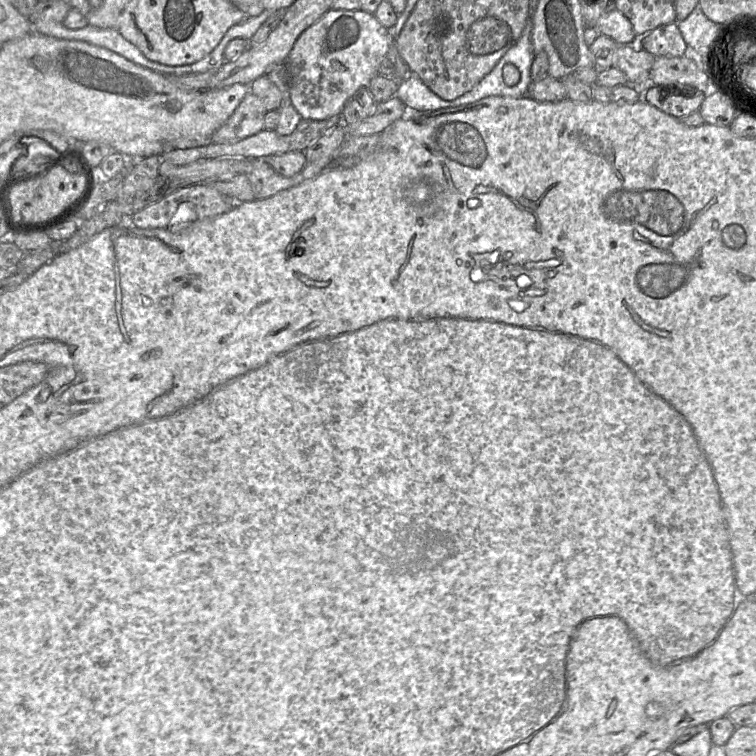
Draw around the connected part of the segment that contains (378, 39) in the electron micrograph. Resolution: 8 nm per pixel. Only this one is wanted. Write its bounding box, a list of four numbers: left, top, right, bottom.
[284,10,394,120]

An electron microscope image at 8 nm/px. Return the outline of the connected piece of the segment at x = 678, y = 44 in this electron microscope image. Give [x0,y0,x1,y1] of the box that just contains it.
[637,22,687,57]

